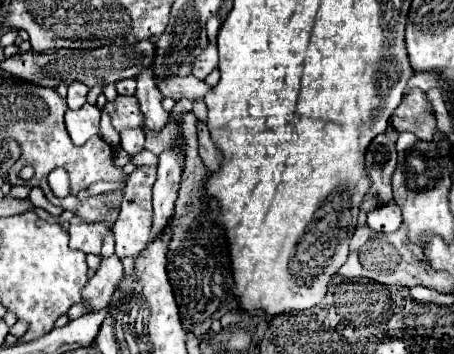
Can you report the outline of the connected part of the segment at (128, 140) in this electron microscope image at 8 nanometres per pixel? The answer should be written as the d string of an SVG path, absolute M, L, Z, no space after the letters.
M136 128L136 130L130 130L130 132L122 132L120 138L122 138L120 146L130 156L134 156L134 154L138 154L138 152L144 150L144 132L142 132L142 128Z

